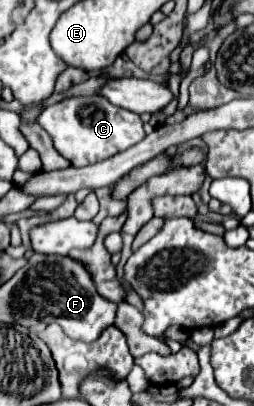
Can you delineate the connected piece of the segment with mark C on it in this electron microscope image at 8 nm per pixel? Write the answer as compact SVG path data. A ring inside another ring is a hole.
M100 94L72 96L72 98L64 98L58 104L46 106L38 116L38 124L50 134L54 148L70 162L70 166L76 168L112 158L114 154L124 152L130 146L138 144L146 136L138 114L110 104Z

